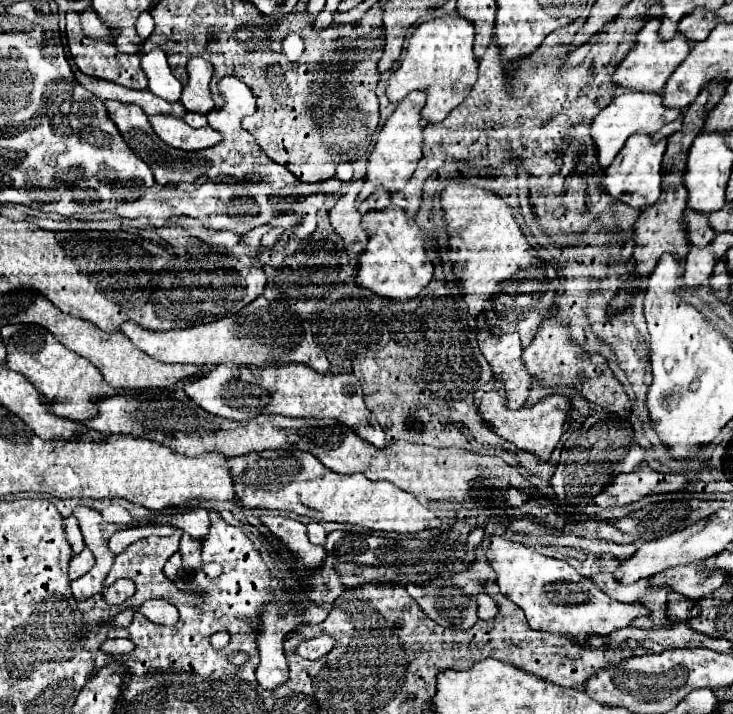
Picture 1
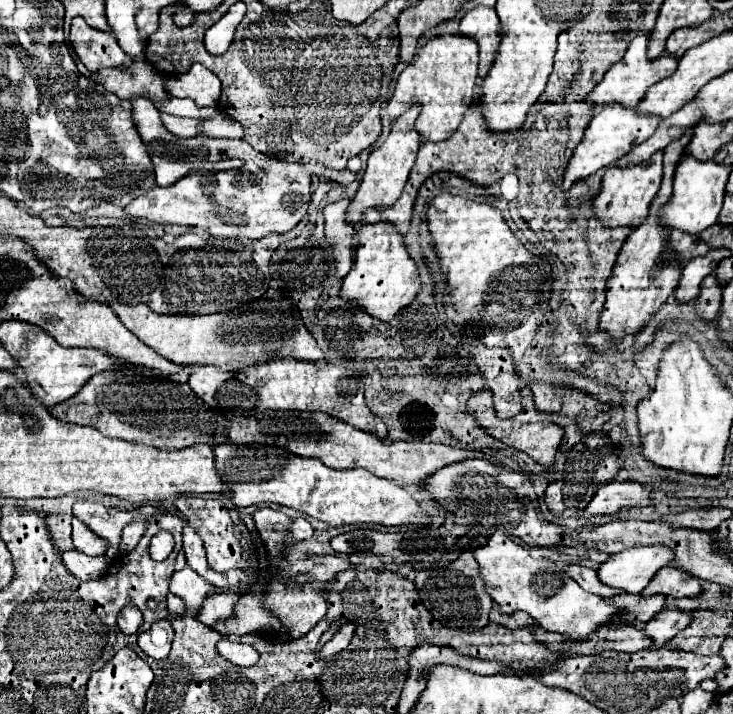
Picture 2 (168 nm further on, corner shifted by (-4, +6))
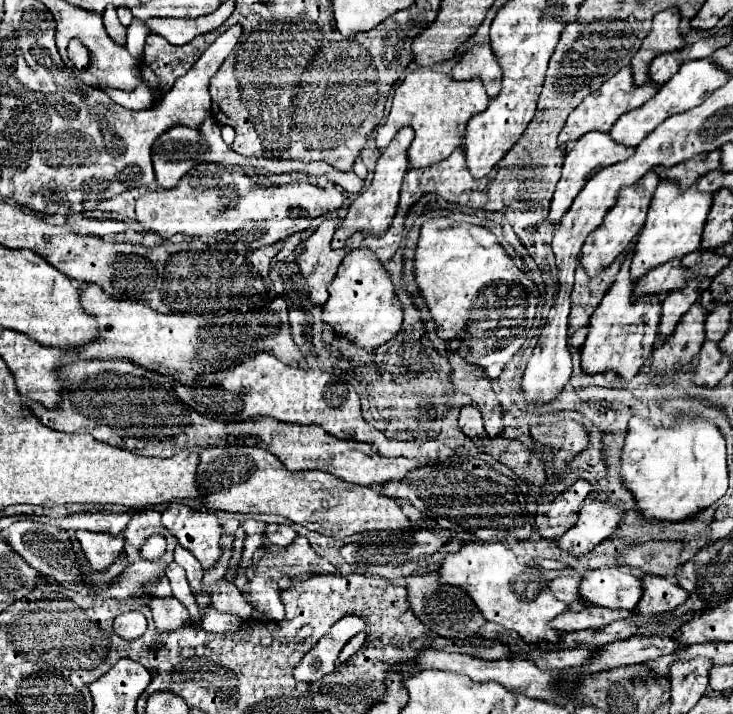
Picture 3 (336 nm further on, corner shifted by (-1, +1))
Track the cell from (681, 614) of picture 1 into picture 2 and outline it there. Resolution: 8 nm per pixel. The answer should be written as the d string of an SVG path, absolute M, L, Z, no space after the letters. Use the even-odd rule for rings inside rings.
M662 609L654 619L650 619L644 625L644 635L654 643L654 647L664 647L678 631L682 631L686 625L690 625L692 615L686 615L686 611L668 611Z

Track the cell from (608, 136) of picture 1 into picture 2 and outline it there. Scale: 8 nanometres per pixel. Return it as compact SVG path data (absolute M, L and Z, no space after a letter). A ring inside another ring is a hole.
M602 107L594 113L592 121L588 123L582 141L576 145L572 159L568 163L568 169L564 173L562 179L562 189L570 189L574 183L588 179L590 175L594 175L596 171L604 169L604 167L612 167L622 155L626 155L632 147L640 145L642 141L646 141L658 127L658 117L654 115L638 115L636 109L630 111L626 107Z

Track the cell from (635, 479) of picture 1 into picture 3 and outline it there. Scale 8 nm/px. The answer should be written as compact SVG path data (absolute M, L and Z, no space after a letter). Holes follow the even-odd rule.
M587 500L579 510L577 522L559 538L559 546L575 556L587 554L605 538L613 538L625 516L621 504Z

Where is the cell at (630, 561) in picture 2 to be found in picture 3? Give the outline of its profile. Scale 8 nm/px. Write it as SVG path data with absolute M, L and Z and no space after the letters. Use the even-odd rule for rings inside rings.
M597 568L583 576L579 594L593 606L633 610L643 594L641 578L623 568Z

